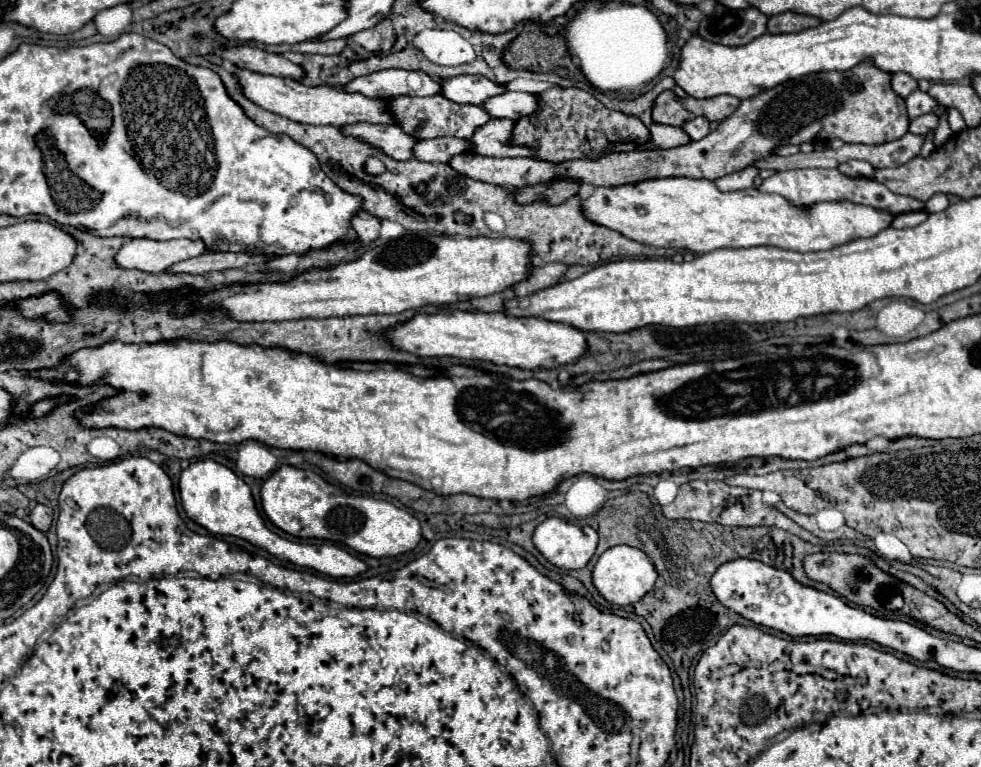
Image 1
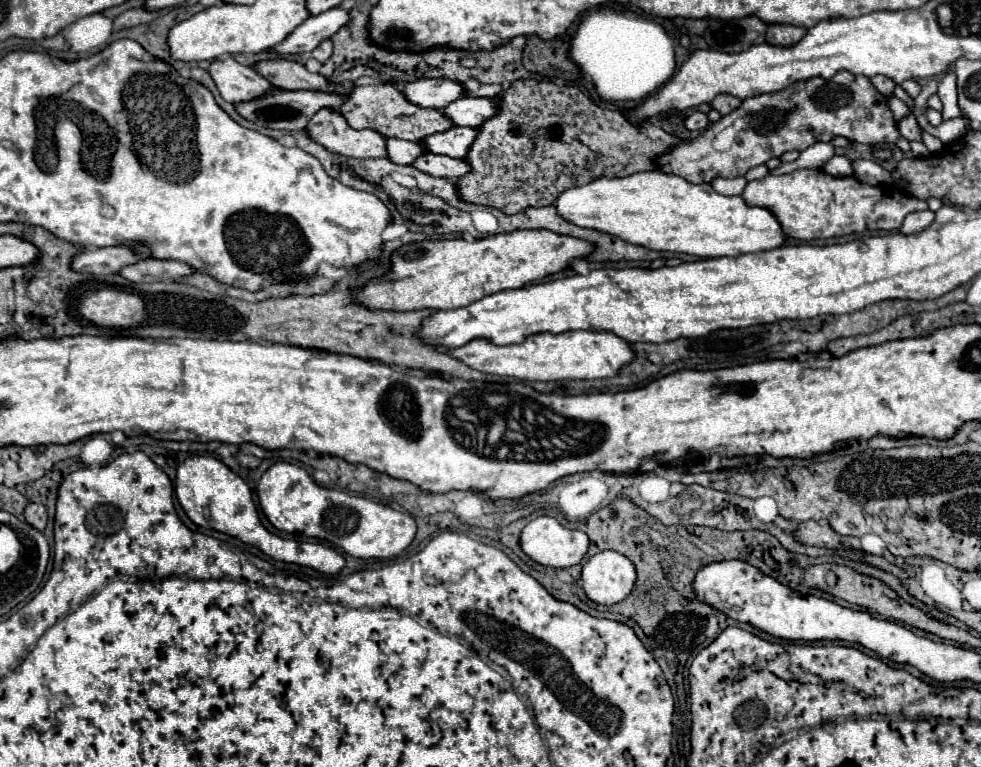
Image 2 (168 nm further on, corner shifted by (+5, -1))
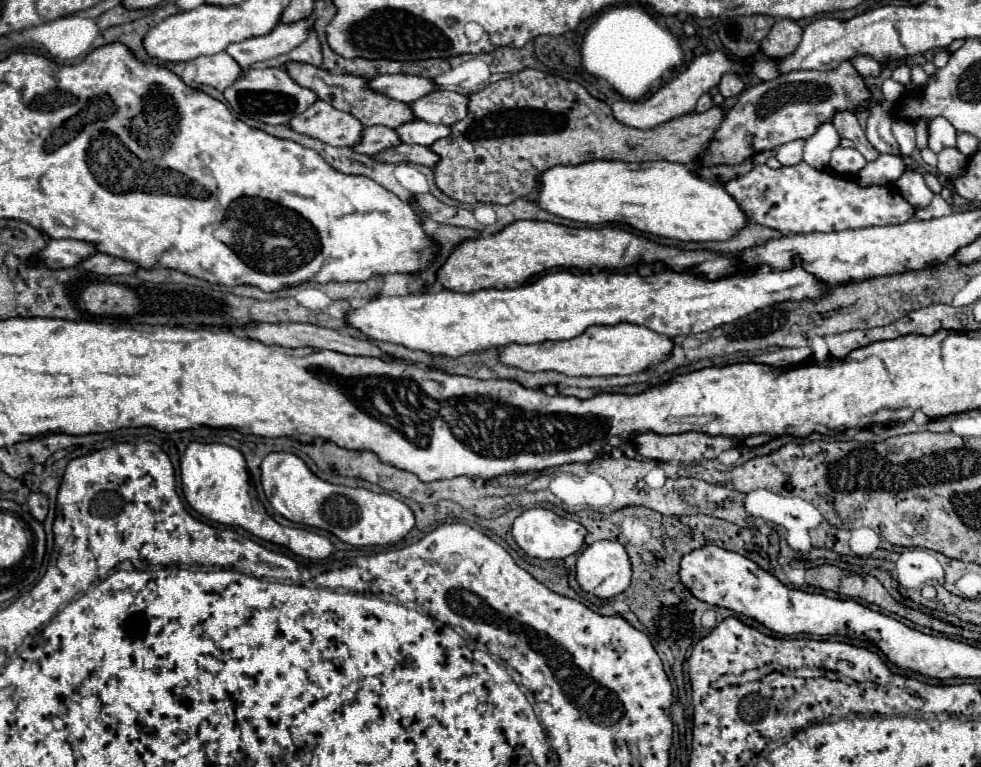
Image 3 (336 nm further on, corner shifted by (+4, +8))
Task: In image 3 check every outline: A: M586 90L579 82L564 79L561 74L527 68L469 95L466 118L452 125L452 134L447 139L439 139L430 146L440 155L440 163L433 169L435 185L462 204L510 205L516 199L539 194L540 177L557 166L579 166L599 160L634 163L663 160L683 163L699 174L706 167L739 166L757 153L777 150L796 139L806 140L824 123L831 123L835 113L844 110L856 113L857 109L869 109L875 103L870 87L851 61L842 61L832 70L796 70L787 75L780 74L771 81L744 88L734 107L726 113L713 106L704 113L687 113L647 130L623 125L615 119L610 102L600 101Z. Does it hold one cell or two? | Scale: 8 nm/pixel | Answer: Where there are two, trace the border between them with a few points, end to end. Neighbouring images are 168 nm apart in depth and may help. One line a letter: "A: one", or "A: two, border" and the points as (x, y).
A: two, border (725, 113), (707, 145), (689, 166)

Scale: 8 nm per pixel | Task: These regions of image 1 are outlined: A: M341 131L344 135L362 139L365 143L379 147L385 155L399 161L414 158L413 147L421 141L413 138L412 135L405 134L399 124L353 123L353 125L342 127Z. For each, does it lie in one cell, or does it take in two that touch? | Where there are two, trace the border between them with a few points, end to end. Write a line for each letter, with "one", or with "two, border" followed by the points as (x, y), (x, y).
A: one

